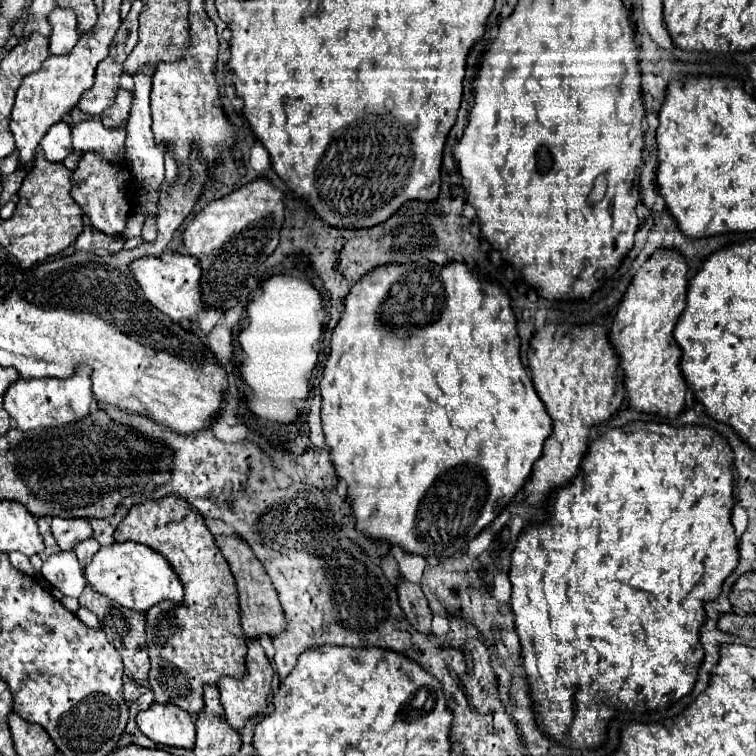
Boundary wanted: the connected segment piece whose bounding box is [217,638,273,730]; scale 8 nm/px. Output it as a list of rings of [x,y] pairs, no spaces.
[[[247,640],[247,658],[245,658],[245,664],[247,664],[247,670],[241,678],[221,678],[217,682],[217,688],[221,692],[221,704],[225,708],[225,718],[227,722],[241,730],[245,726],[245,722],[255,716],[255,714],[261,714],[265,712],[267,708],[267,694],[271,692],[271,678],[273,678],[273,668],[271,668],[271,662],[269,658],[265,656],[265,650],[261,648],[259,640]]]

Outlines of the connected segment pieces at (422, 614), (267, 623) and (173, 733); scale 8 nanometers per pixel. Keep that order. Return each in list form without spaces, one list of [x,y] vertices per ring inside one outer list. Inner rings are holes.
[[[401,580],[397,586],[397,594],[399,594],[399,606],[405,614],[405,618],[409,620],[409,624],[421,632],[431,636],[431,610],[427,606],[427,598],[421,590],[419,584],[411,584],[407,580]]]
[[[219,536],[217,546],[223,552],[223,556],[229,562],[229,568],[237,580],[237,592],[239,592],[239,608],[241,608],[241,628],[247,634],[247,638],[255,638],[261,634],[275,636],[285,628],[285,614],[279,604],[277,592],[263,568],[263,564],[253,556],[253,550],[249,544],[235,536]]]
[[[153,702],[147,710],[137,714],[137,726],[147,738],[159,744],[177,748],[193,748],[195,744],[193,716],[175,704]]]

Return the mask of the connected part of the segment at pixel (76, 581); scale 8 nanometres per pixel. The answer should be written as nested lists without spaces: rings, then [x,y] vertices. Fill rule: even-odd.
[[[73,550],[51,554],[41,568],[41,576],[51,586],[61,590],[65,596],[73,596],[73,598],[77,598],[87,584],[83,576],[83,568],[79,566]]]

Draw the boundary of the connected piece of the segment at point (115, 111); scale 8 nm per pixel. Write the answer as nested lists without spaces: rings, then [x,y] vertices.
[[[119,88],[115,102],[109,108],[105,108],[105,112],[101,112],[101,122],[107,128],[119,126],[119,124],[127,126],[127,118],[129,118],[129,112],[131,112],[131,98],[133,98],[133,94],[129,90]]]

